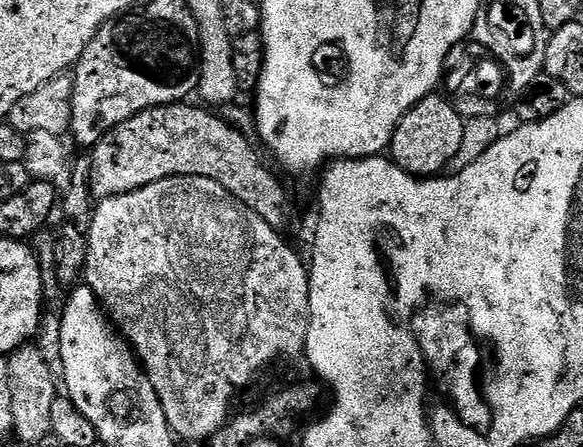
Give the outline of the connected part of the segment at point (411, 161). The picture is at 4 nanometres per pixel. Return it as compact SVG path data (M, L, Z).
M434 93L421 99L401 118L393 134L391 158L408 175L437 177L462 144L465 119L449 103L444 94Z

